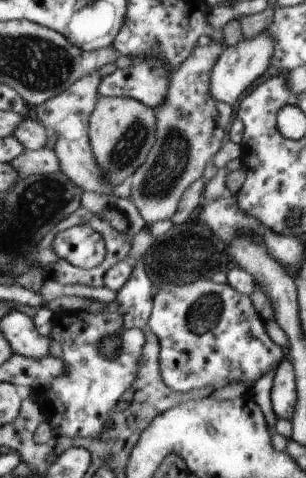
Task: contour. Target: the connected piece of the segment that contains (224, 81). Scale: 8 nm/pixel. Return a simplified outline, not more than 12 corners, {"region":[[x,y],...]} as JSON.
{"region":[[265,30],[224,46],[211,69],[209,96],[232,107],[267,70]]}

